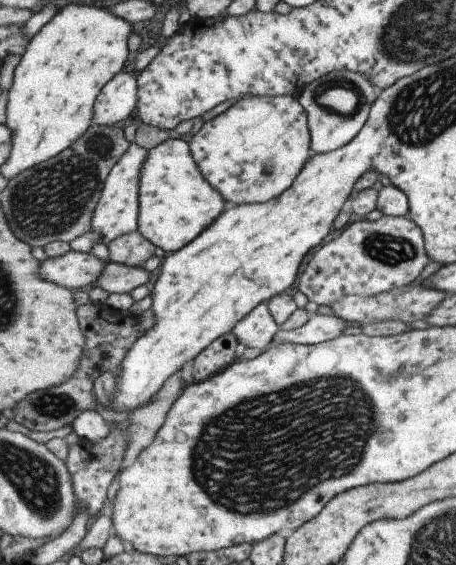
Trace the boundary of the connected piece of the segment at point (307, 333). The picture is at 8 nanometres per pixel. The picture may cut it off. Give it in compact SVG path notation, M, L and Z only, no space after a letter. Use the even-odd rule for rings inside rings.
M311 314L307 324L293 331L280 329L269 347L279 347L285 343L295 344L319 344L341 337L347 328L345 320L335 314L321 315Z

